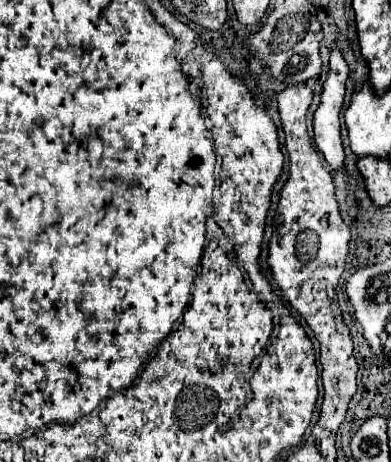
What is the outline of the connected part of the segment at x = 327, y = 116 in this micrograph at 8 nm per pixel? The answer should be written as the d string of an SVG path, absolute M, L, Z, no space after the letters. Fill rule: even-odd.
M336 46L330 50L328 78L324 82L324 90L320 96L320 104L314 112L314 140L318 150L324 154L326 162L332 168L342 168L344 150L340 140L340 108L346 92L348 66Z

